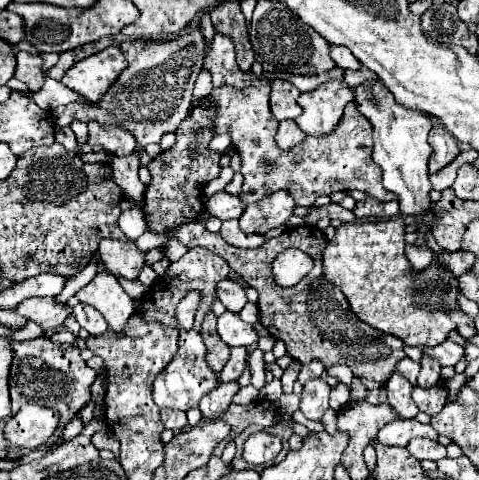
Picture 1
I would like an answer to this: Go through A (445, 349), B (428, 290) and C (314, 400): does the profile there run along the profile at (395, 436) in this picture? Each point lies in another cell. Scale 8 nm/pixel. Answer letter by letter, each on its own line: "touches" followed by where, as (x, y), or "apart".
A: apart
B: apart
C: apart

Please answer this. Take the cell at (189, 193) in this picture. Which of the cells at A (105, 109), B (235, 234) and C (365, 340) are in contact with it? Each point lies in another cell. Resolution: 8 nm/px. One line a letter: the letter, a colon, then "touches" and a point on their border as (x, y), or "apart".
A: touches (183, 119)
B: apart
C: touches (185, 223)

